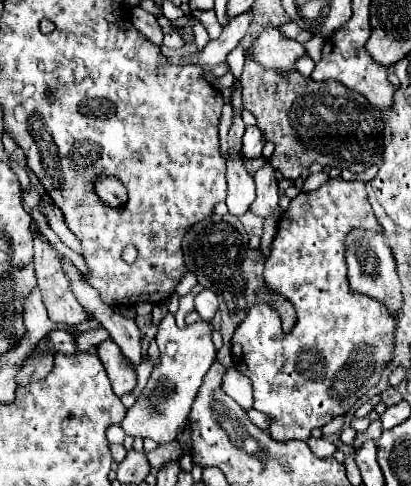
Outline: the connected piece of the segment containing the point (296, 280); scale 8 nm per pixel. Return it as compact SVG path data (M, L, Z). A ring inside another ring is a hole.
M329 178L319 190L309 194L301 192L295 200L291 200L289 210L285 210L279 220L263 276L275 292L285 296L295 306L297 324L289 334L285 334L279 314L269 304L259 302L247 312L245 320L233 332L233 366L253 382L253 408L269 416L269 434L277 442L309 440L313 428L323 428L333 418L345 416L355 402L379 382L383 368L391 362L395 320L377 300L365 294L351 294L349 290L343 240L351 228L382 232L367 200L363 182Z

